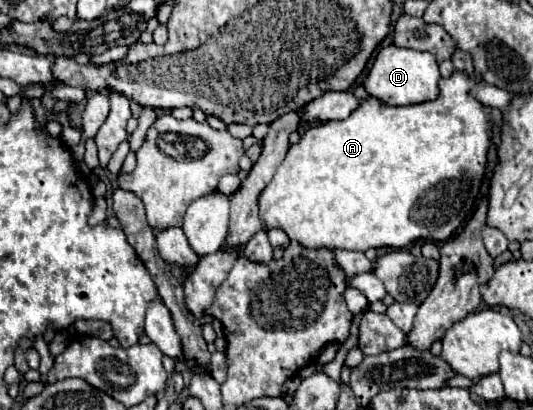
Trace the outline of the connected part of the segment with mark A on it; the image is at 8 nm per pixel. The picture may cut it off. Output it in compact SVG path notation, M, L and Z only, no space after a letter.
M454 71L452 77L440 79L438 89L440 95L434 101L424 101L416 105L406 105L406 107L390 107L390 105L380 105L378 99L370 97L358 105L350 113L348 119L342 121L328 121L320 125L310 125L300 141L296 145L290 145L286 159L274 173L270 185L262 191L260 195L260 217L264 229L278 227L286 231L290 239L296 239L304 247L328 247L328 249L352 249L352 251L366 251L370 247L410 247L416 241L446 241L454 235L456 229L460 229L474 213L474 207L480 199L482 185L484 185L484 175L488 167L488 151L492 143L492 123L488 119L488 113L484 111L484 105L472 97L472 89L478 85L478 77L466 75L462 71Z

